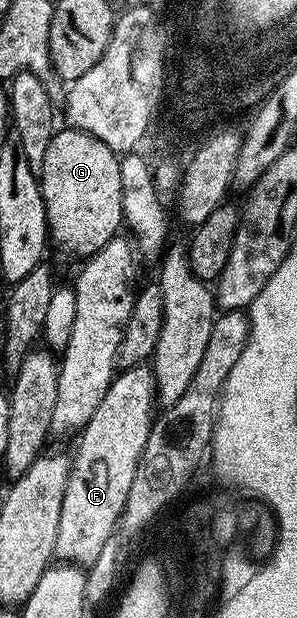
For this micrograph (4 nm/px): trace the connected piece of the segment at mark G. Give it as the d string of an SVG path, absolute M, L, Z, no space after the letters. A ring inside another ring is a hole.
M57 129L54 140L50 140L50 148L46 148L44 153L42 172L38 177L42 200L45 201L48 236L53 247L56 245L62 253L69 254L70 257L76 258L75 260L83 260L98 252L111 238L121 233L124 209L122 208L120 158L102 140L82 130Z

